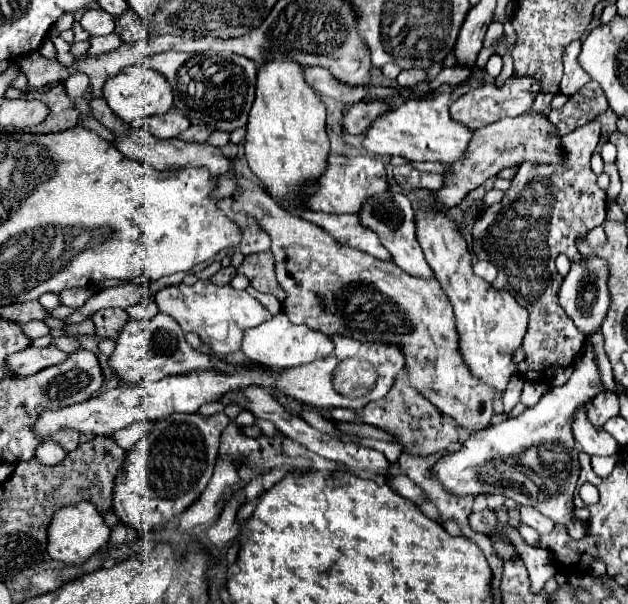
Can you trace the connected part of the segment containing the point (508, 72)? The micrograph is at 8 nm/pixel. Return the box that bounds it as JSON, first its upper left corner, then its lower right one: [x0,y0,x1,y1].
[495,50,513,86]

